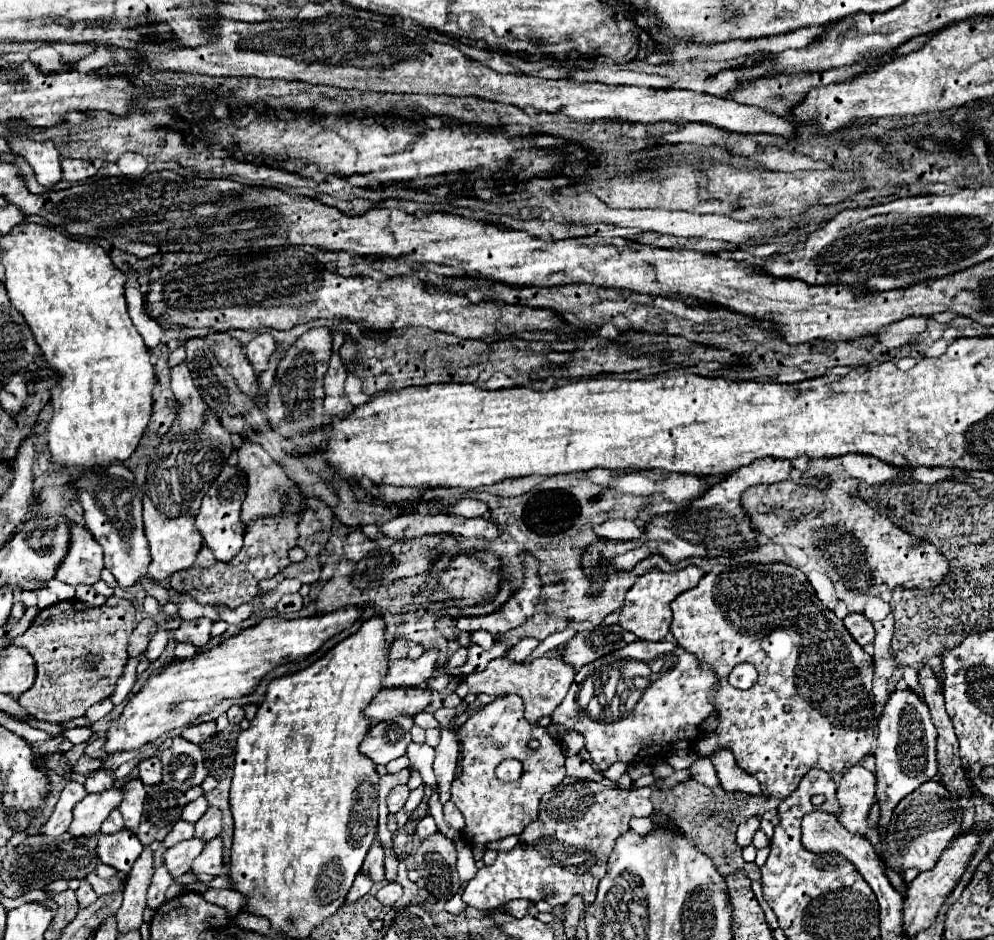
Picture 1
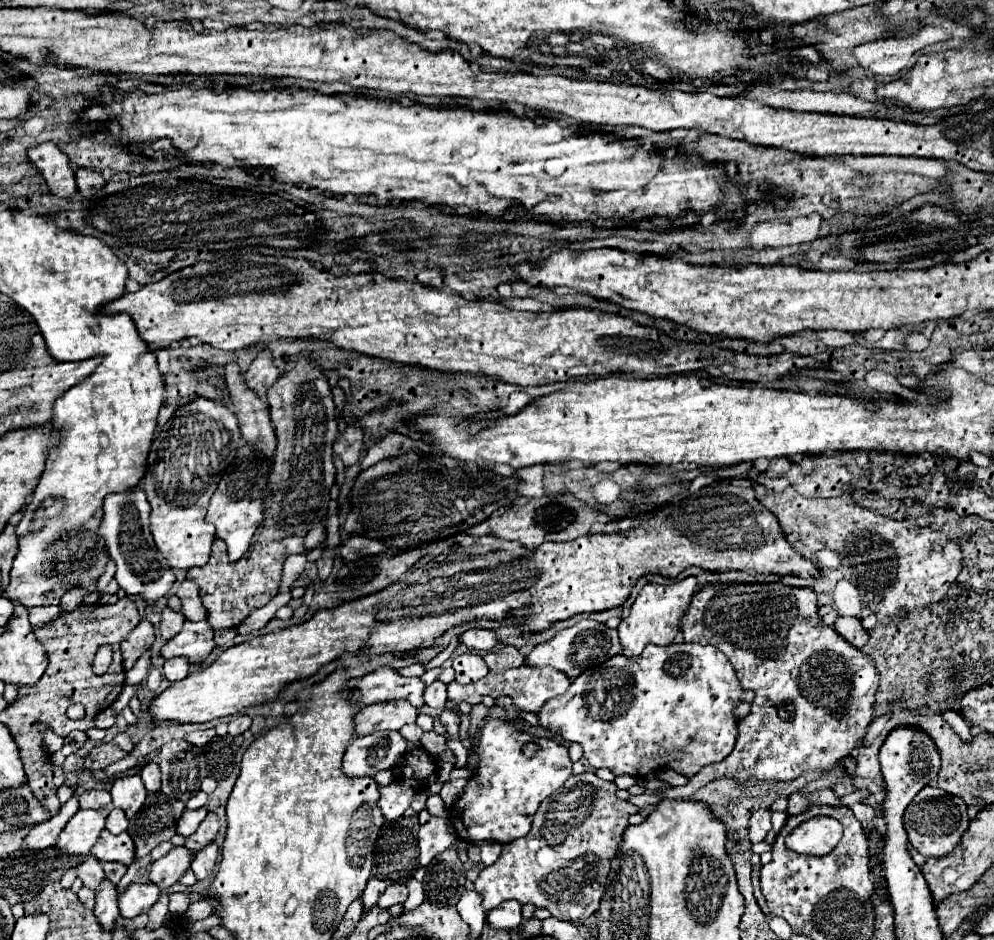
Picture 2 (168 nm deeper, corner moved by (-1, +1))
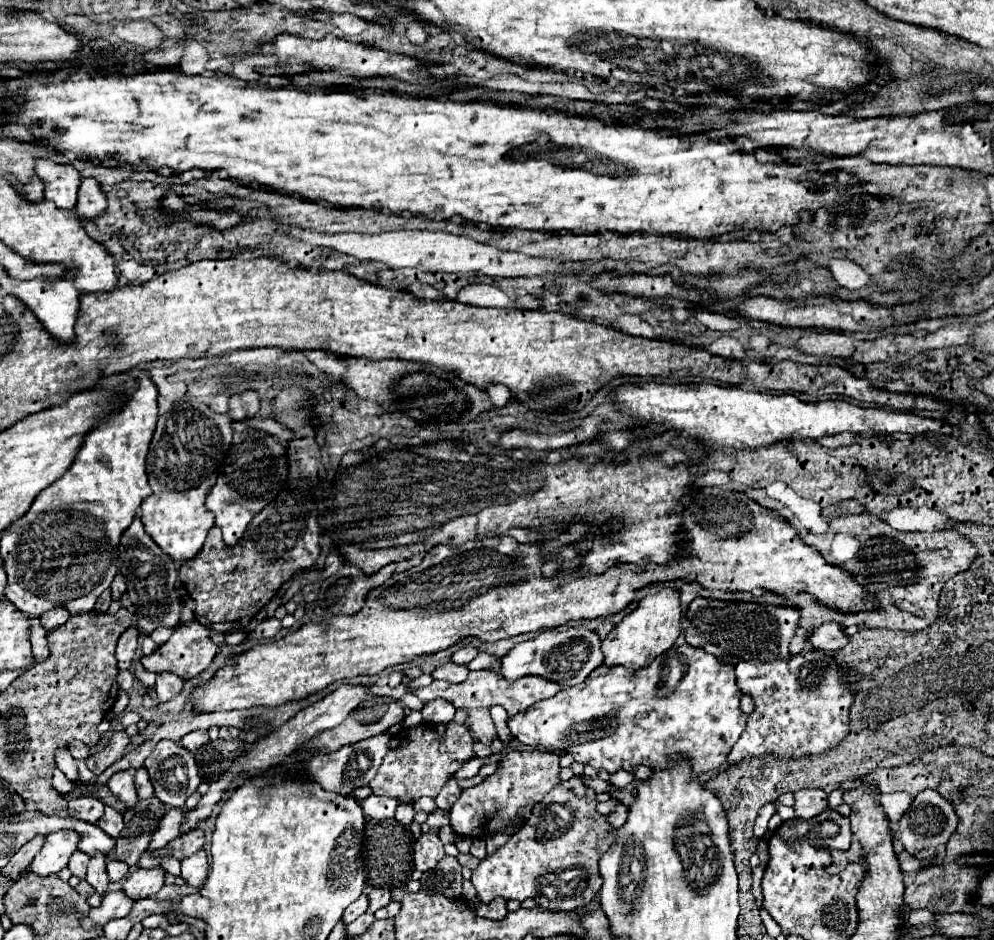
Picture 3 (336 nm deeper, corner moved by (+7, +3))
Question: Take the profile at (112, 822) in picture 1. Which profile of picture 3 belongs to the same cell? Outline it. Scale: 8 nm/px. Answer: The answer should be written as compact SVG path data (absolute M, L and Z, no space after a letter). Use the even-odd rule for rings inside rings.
M107 806L103 818L99 820L97 826L99 826L107 836L111 836L111 838L119 838L119 836L121 836L121 830L123 830L123 816L121 816L115 808Z

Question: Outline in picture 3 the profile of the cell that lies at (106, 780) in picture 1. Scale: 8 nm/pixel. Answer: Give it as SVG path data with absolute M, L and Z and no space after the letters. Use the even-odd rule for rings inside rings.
M87 796L69 800L69 816L97 824L97 820L103 816L103 802L99 802L97 798L87 798Z

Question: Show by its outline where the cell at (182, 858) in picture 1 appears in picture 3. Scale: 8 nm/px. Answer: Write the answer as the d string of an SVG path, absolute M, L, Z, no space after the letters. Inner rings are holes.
M135 868L127 880L123 882L121 890L131 898L131 900L141 900L141 898L151 898L155 896L161 886L163 886L163 876L165 870L163 868L153 868L153 870L145 870L145 868Z

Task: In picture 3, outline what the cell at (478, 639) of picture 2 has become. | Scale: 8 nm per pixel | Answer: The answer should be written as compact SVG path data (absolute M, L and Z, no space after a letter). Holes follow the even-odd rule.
M463 646L463 648L459 648L459 650L451 656L451 662L453 662L453 664L469 664L475 656L477 656L477 648L473 648L473 646Z

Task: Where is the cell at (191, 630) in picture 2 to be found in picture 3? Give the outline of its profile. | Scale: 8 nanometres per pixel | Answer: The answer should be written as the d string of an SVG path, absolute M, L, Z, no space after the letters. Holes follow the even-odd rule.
M193 620L193 622L181 624L179 628L175 628L173 636L163 646L159 646L153 654L141 658L141 664L147 672L155 672L155 674L173 672L173 674L181 676L183 680L191 680L197 674L201 674L205 668L209 668L209 664L213 662L217 652L219 652L219 646L211 640L211 632L207 628L203 628L197 620Z

